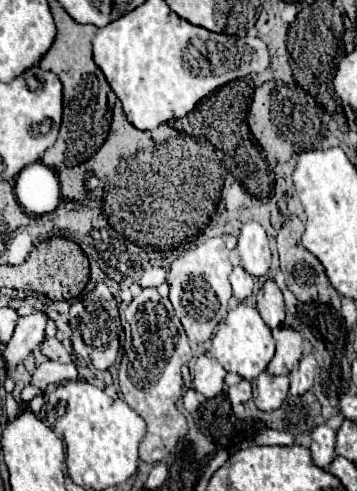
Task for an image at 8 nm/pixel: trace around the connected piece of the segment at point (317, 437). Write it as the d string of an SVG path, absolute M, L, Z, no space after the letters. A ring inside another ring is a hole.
M319 425L311 433L311 459L313 465L321 469L329 469L331 461L335 459L335 431L329 425Z

